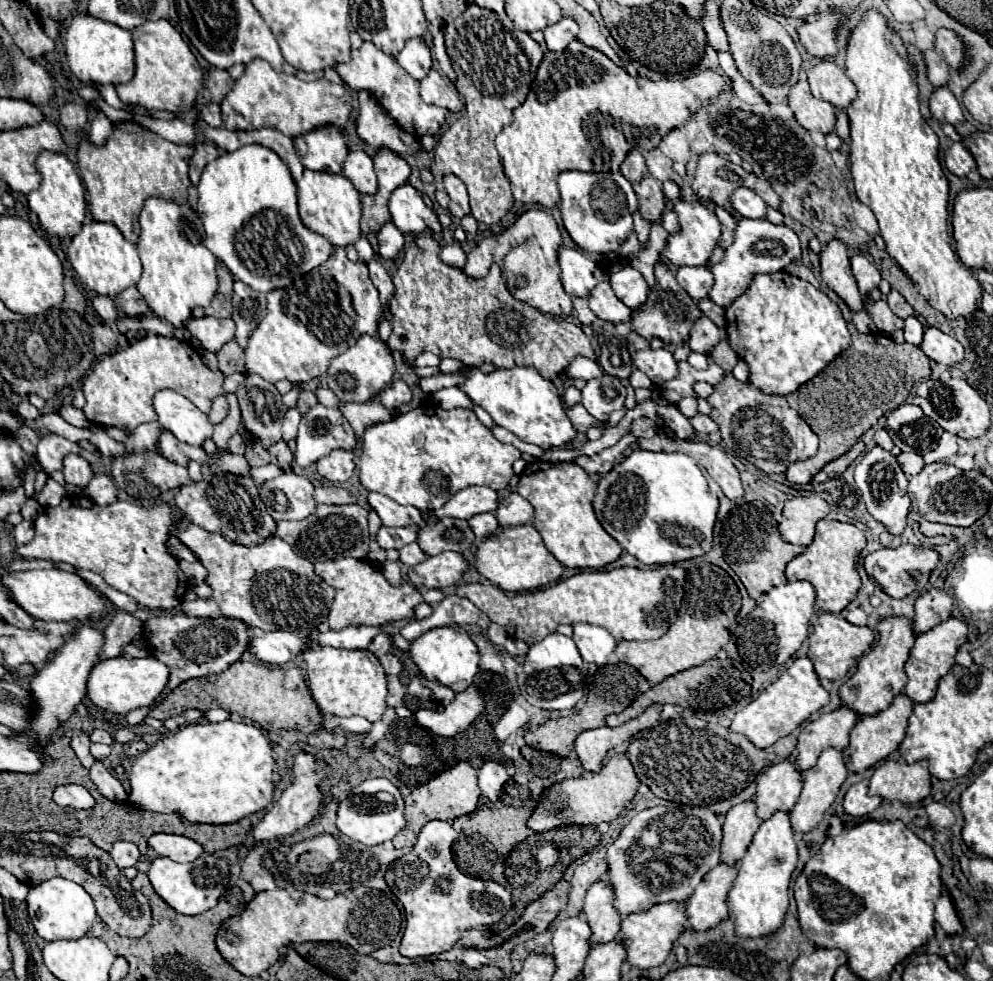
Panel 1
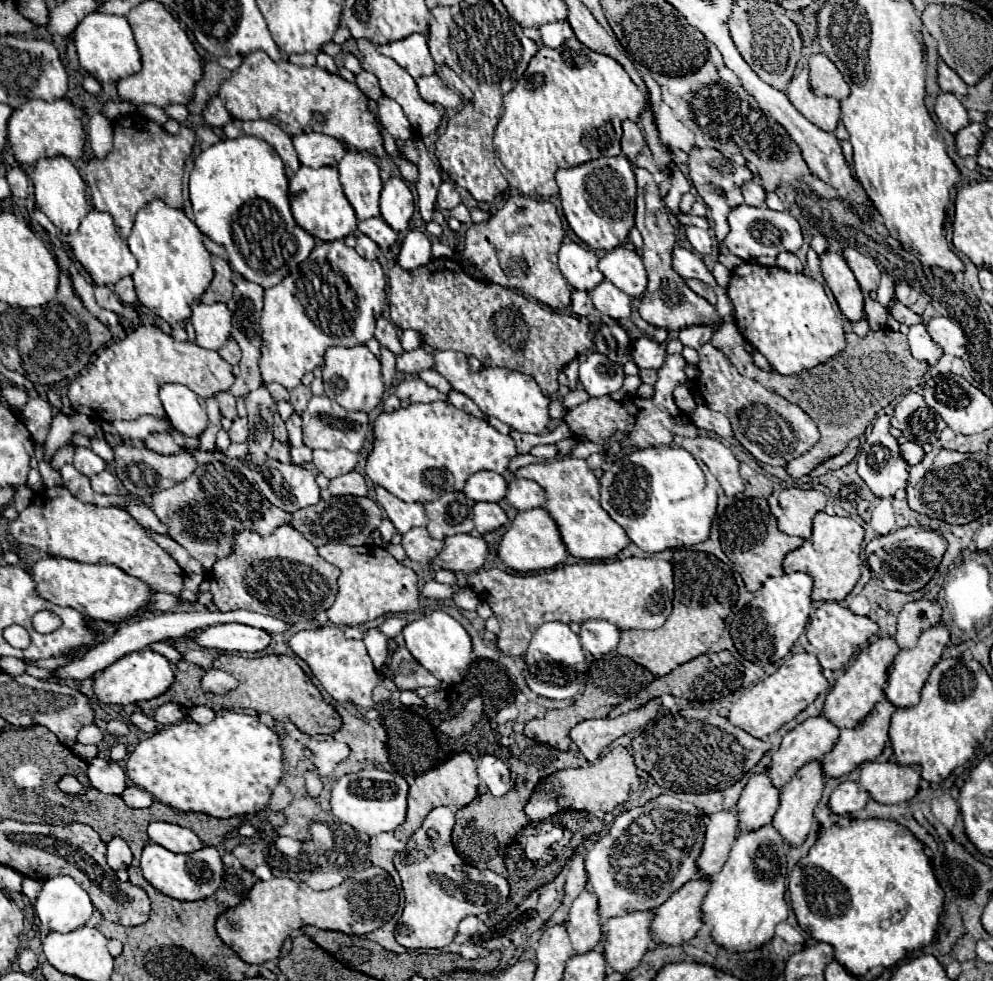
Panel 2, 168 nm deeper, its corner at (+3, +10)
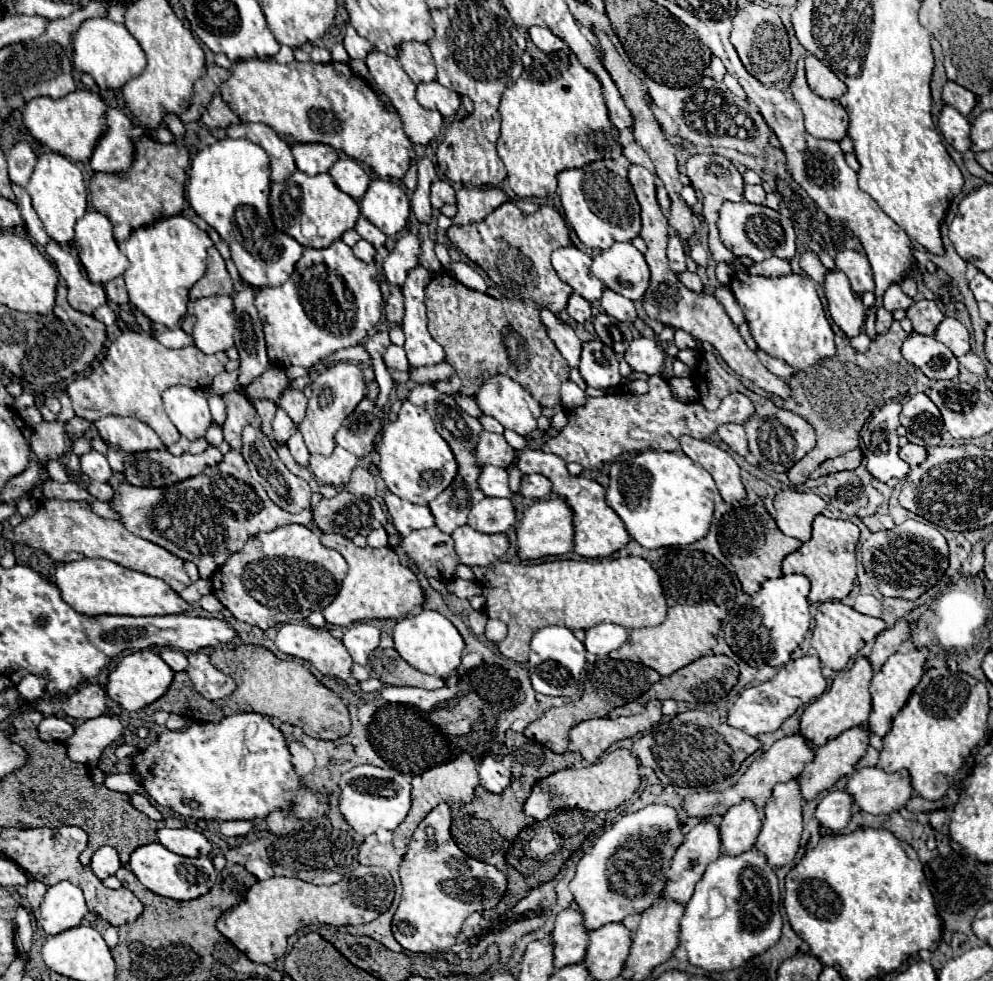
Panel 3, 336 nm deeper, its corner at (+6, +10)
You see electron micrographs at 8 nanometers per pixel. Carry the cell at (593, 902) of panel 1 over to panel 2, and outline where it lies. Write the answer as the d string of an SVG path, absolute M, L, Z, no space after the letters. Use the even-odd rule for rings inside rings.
M584 890L572 902L572 908L566 920L566 930L576 954L586 954L600 944L602 930L600 930L600 918L598 918L598 898L594 898L594 892Z

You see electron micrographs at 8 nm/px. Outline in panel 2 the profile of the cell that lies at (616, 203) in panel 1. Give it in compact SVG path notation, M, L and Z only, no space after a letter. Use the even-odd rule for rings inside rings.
M624 156L598 158L582 166L558 170L556 182L560 186L564 216L582 242L594 250L614 250L628 238L636 212L636 180L634 170Z

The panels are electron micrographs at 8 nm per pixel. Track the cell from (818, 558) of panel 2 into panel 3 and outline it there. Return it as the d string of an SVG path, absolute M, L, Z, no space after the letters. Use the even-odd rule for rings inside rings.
M819 514L813 520L813 536L799 550L791 552L783 560L783 574L803 574L811 582L809 602L825 602L825 600L843 600L851 590L857 578L857 560L855 560L855 544L859 540L859 528L849 520L827 518Z

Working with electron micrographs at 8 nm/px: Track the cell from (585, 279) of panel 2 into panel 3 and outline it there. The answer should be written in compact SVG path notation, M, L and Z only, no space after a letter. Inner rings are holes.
M571 244L567 248L555 250L551 254L551 262L553 262L557 276L563 282L567 282L585 300L595 302L601 298L603 282L591 274L591 270L589 270L591 258L585 252L581 252L579 248L575 248Z

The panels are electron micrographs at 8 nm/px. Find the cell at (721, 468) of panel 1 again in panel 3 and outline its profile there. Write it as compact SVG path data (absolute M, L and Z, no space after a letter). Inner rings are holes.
M681 436L679 442L681 450L713 476L725 502L737 502L745 498L745 488L739 478L739 466L725 450L711 442L695 440L691 436Z

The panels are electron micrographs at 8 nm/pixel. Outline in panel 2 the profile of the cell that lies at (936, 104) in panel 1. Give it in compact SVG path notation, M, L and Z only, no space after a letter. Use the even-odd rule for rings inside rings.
M942 92L942 94L938 96L936 116L938 116L940 124L942 124L950 134L956 134L958 130L962 130L964 126L970 124L968 112L966 112L966 108L962 106L962 102L960 102L954 94L948 94L948 92Z

